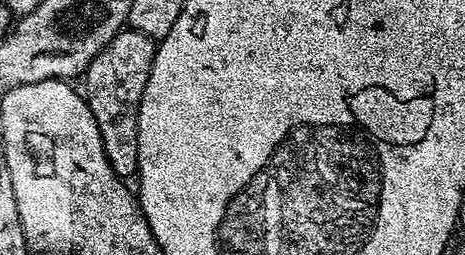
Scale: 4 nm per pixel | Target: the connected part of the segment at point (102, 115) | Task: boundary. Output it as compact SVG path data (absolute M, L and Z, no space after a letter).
M121 30L103 50L88 63L82 75L82 95L102 138L104 153L112 172L121 178L135 177L138 172L138 138L136 119L142 94L156 57L157 41L141 32Z

